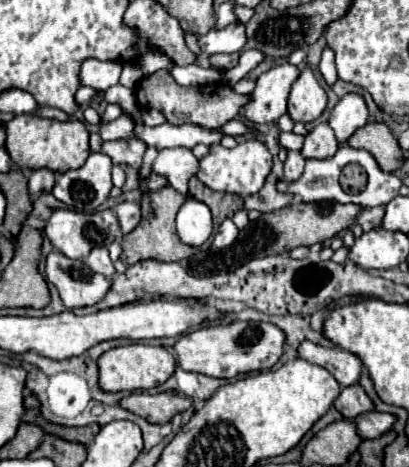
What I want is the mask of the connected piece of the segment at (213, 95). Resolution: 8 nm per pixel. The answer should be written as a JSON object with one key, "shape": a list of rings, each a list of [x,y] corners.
{"shape":[[[160,69],[160,71],[144,77],[140,81],[140,85],[136,87],[136,93],[138,93],[140,107],[162,111],[170,123],[174,123],[174,125],[198,123],[198,125],[204,125],[208,129],[220,129],[228,121],[236,119],[240,115],[242,107],[246,107],[246,103],[250,103],[248,95],[238,95],[224,81],[202,85],[202,87],[182,87],[174,81],[172,73],[166,69]]]}

